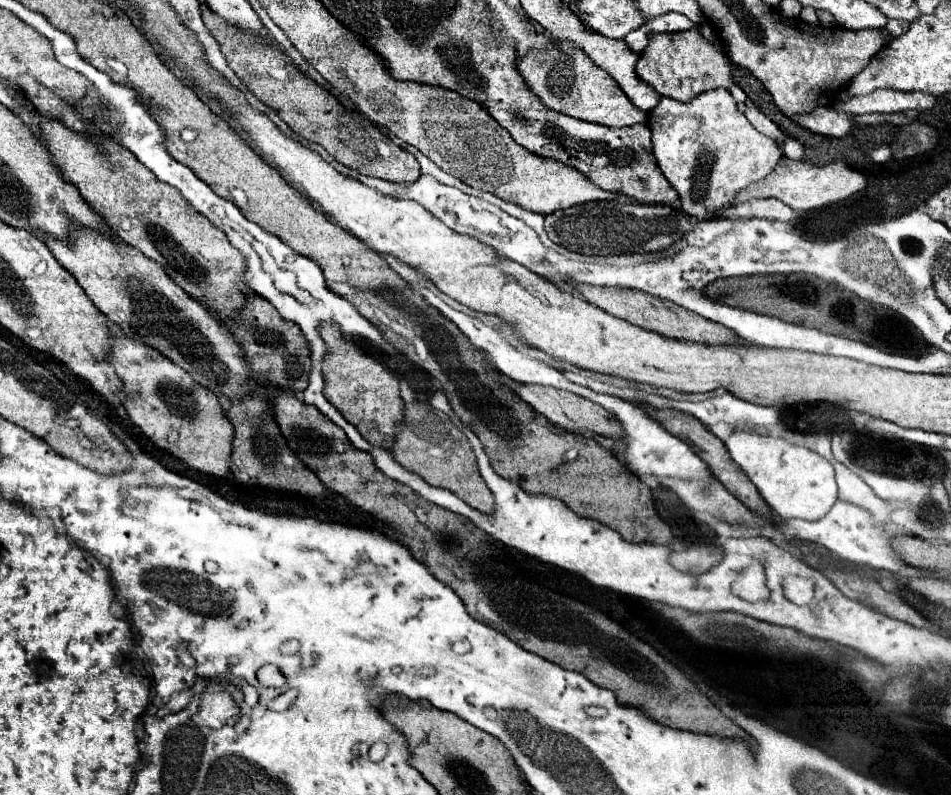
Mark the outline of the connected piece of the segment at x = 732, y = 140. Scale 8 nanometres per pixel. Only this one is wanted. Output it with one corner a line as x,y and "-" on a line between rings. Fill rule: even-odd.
724,88
708,90
686,104
674,98
662,98
658,106
648,112
646,126
652,132
652,154
656,158
658,168
662,170
666,180
676,188
682,202
682,210
694,216
696,220
708,220
718,210
726,208
742,188
766,178
774,170
778,160
784,156
776,140
760,134
746,120
746,116
738,112
732,94

